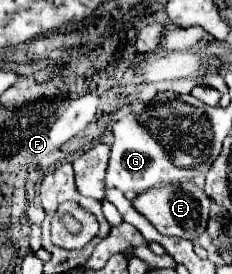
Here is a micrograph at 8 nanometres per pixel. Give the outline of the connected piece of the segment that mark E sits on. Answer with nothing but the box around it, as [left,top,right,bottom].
[132,182,210,240]

